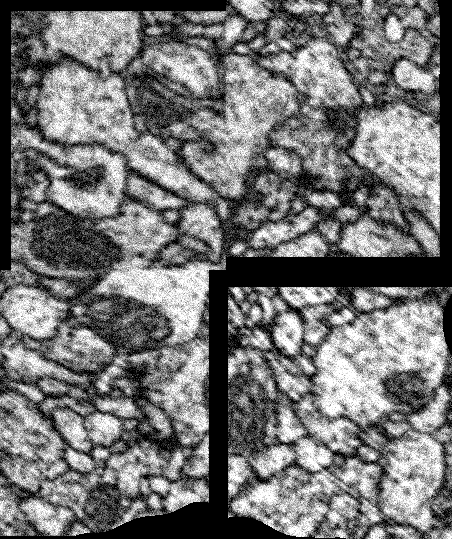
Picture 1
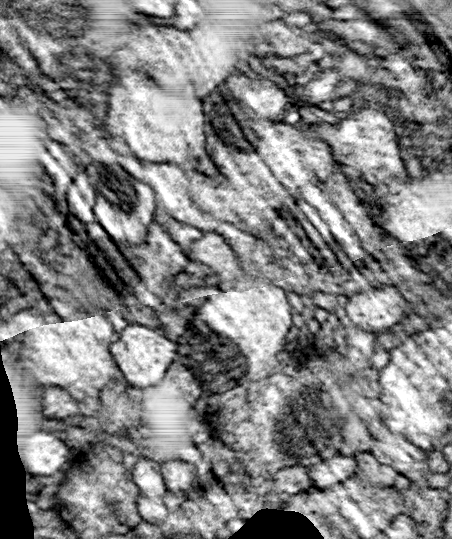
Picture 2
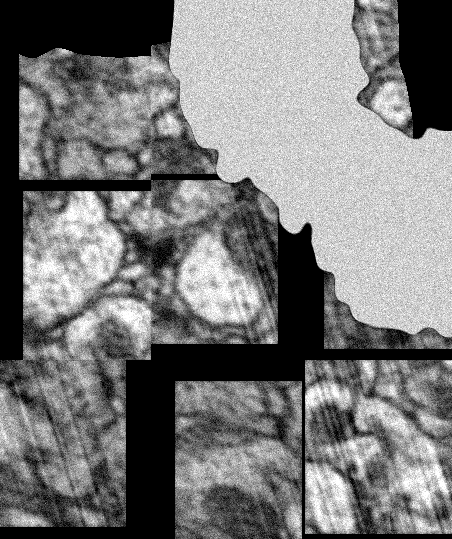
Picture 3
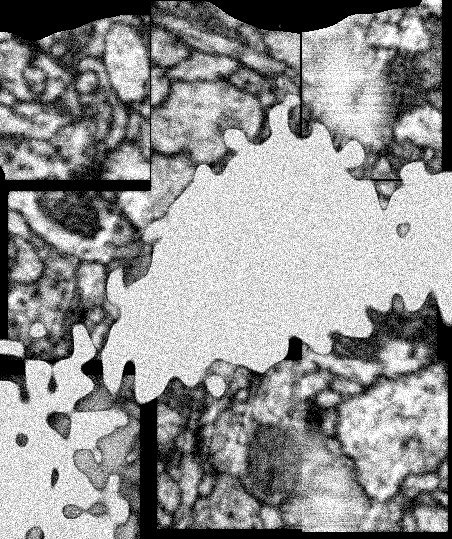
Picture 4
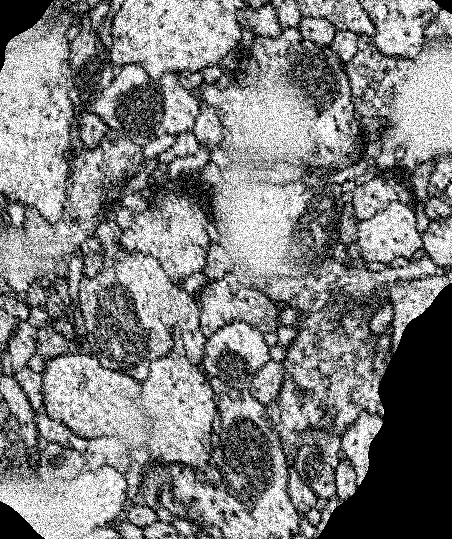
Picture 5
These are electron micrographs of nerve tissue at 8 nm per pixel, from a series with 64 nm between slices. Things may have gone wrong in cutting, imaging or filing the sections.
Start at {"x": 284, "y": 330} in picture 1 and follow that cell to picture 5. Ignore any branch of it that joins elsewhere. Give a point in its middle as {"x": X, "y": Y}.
{"x": 207, "y": 131}

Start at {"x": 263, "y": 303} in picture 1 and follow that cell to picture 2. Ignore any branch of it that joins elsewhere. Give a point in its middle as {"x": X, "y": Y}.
{"x": 340, "y": 340}

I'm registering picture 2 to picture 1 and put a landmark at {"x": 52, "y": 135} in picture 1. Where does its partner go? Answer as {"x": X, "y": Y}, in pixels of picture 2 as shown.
{"x": 129, "y": 151}

